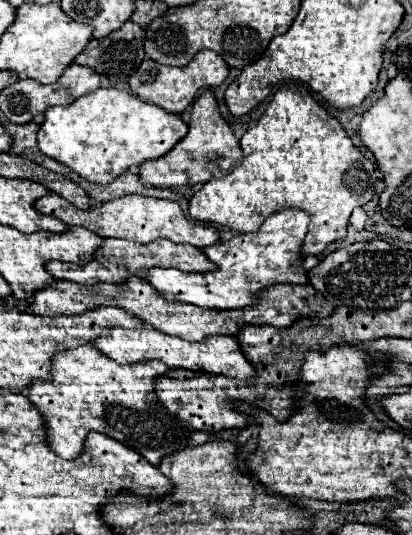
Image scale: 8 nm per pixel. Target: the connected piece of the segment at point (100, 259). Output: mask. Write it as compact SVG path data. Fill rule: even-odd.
M103 238L103 244L95 250L93 258L85 262L83 266L71 264L71 262L61 262L61 260L49 260L45 264L47 272L59 280L73 280L77 284L97 284L97 282L121 282L129 274L139 274L145 268L177 268L185 272L209 272L215 268L203 254L203 250L189 246L189 244L175 244L167 238L159 238L149 244L137 244L133 240L123 240L123 238Z

